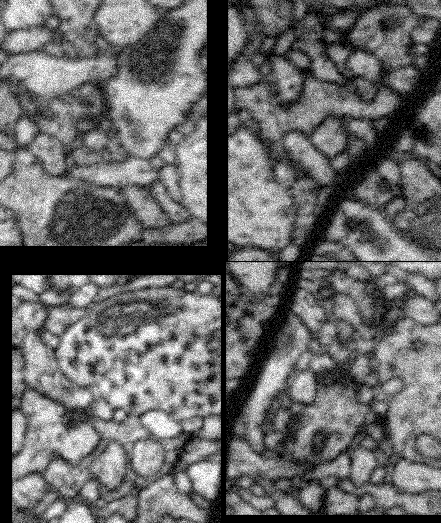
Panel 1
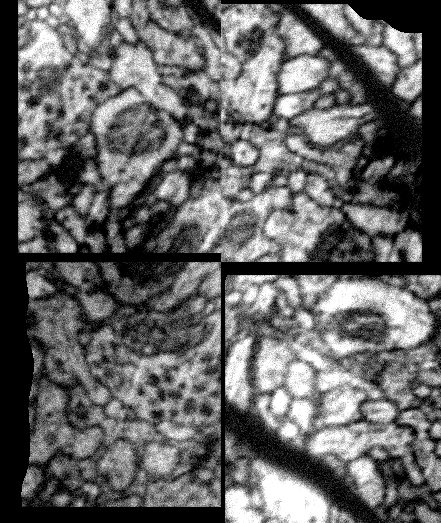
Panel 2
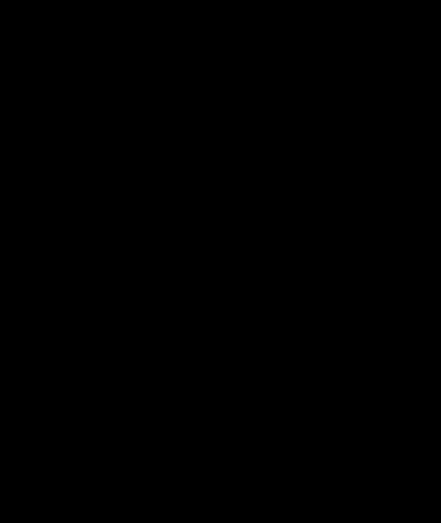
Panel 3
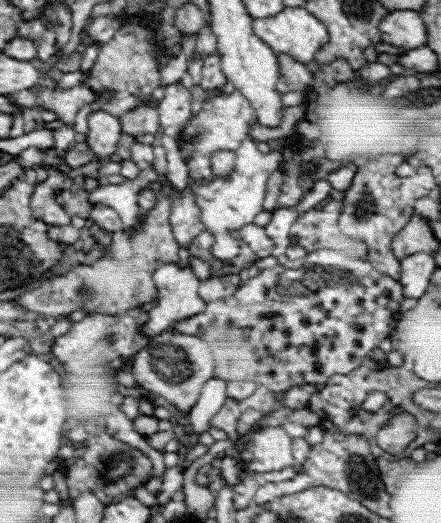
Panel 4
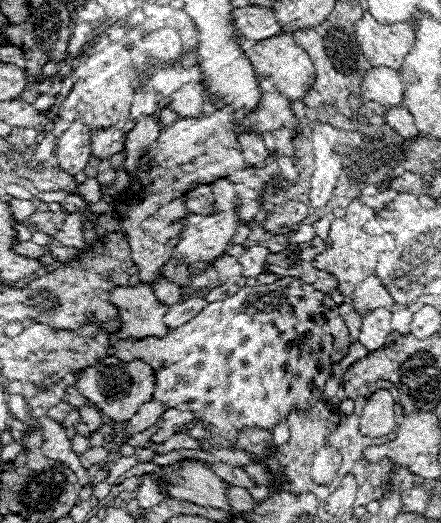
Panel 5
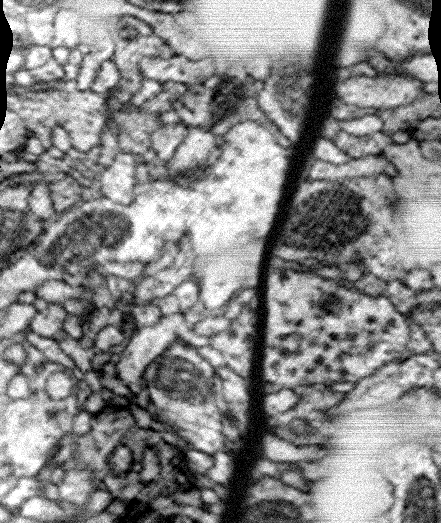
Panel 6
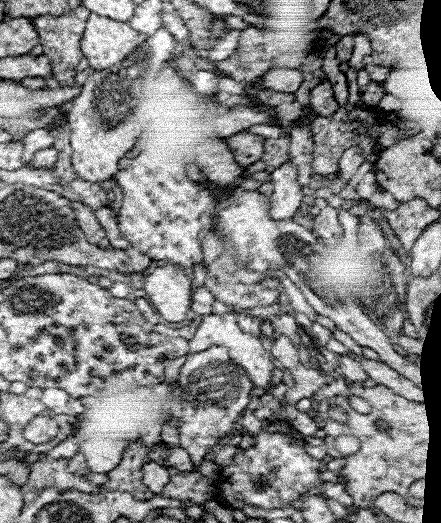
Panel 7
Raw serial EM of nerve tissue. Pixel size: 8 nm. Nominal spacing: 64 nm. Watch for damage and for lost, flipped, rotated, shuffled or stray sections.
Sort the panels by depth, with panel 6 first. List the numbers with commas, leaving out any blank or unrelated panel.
6, 7, 1, 2, 4, 5

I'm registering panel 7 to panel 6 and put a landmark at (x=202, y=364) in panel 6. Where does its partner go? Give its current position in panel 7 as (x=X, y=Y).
(x=189, y=369)

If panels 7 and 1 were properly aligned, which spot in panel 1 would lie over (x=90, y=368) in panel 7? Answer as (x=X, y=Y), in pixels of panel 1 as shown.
(x=184, y=382)

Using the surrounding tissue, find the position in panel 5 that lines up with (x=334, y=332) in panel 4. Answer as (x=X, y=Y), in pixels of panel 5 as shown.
(x=294, y=361)

